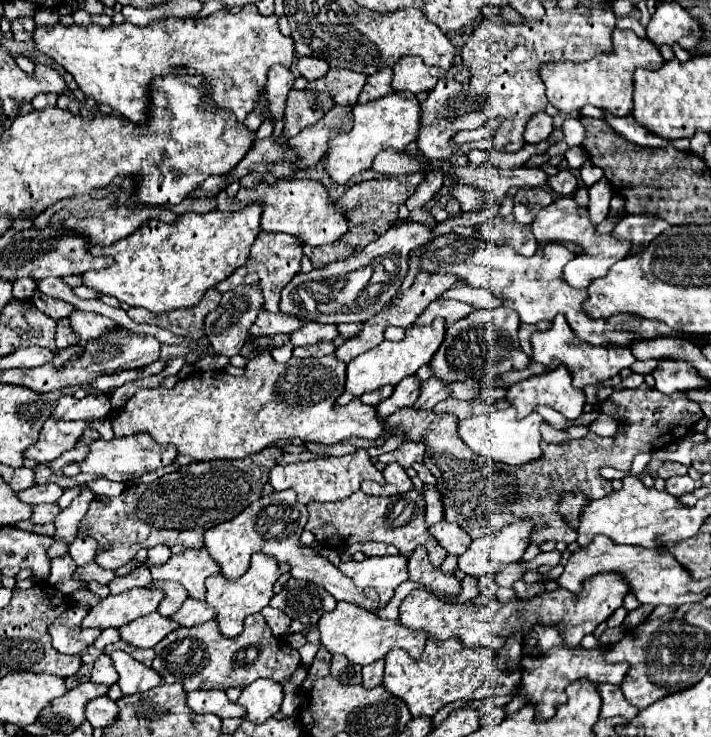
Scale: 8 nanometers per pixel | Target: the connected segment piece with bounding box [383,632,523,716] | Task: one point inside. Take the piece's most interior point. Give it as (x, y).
(447, 671)

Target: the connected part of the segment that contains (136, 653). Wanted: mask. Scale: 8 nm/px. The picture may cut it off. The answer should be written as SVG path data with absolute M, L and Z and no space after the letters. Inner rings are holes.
M119 640L117 644L109 644L105 650L107 650L107 654L111 654L113 650L123 650L123 652L127 652L127 654L131 654L135 660L143 662L145 666L151 666L151 662L153 662L153 658L155 658L155 652L153 652L153 650L139 650L139 648L131 646L131 644L127 644L125 640Z

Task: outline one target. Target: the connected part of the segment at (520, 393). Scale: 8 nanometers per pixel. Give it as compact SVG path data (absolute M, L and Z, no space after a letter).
M561 366L561 368L557 368L557 370L549 370L549 372L545 372L545 374L531 376L531 378L527 378L527 380L523 380L523 382L511 384L511 386L507 388L507 400L509 400L509 404L511 404L513 408L519 408L521 416L531 414L531 412L535 410L535 406L545 404L545 406L555 408L557 412L561 412L561 410L571 410L571 414L569 414L571 418L565 416L567 420L579 418L579 416L583 414L583 406L587 404L587 396L585 396L585 392L583 392L581 388L575 388L575 386L571 384L571 374L569 374L569 378L567 378L567 370L565 366Z

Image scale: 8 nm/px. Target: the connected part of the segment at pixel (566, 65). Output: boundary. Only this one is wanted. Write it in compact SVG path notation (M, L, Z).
M633 30L613 32L611 54L597 54L587 62L543 62L539 76L547 86L547 100L565 114L577 114L583 106L597 106L613 116L627 116L633 112L633 70L647 66L649 70L663 66L663 56L647 38L639 38Z

